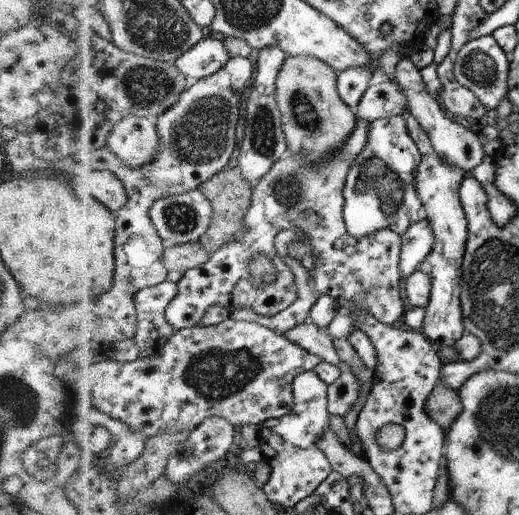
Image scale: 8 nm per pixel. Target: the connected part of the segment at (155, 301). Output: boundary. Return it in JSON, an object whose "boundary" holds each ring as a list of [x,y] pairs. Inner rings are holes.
{"boundary":[[[166,281],[138,293],[138,334],[135,340],[142,349],[141,359],[157,354],[177,334],[178,331],[168,322],[166,313],[179,292],[177,283]]]}

